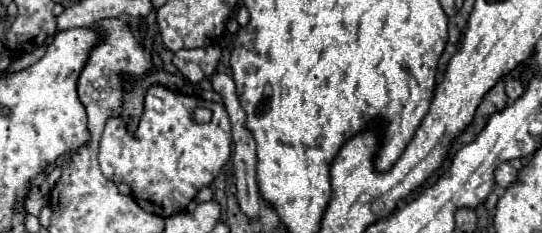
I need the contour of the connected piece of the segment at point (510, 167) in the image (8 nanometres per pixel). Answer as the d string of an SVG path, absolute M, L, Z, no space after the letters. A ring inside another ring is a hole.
M511 160L511 162L503 162L497 170L495 170L495 182L501 188L507 188L511 182L515 182L517 172L521 170L523 162L521 160Z

